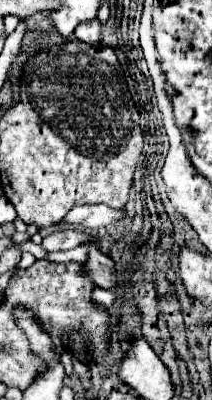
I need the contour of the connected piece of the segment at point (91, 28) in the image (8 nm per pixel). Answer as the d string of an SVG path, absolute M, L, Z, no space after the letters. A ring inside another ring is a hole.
M94 19L90 23L80 23L74 31L76 39L88 43L88 45L98 45L100 43L100 21Z

